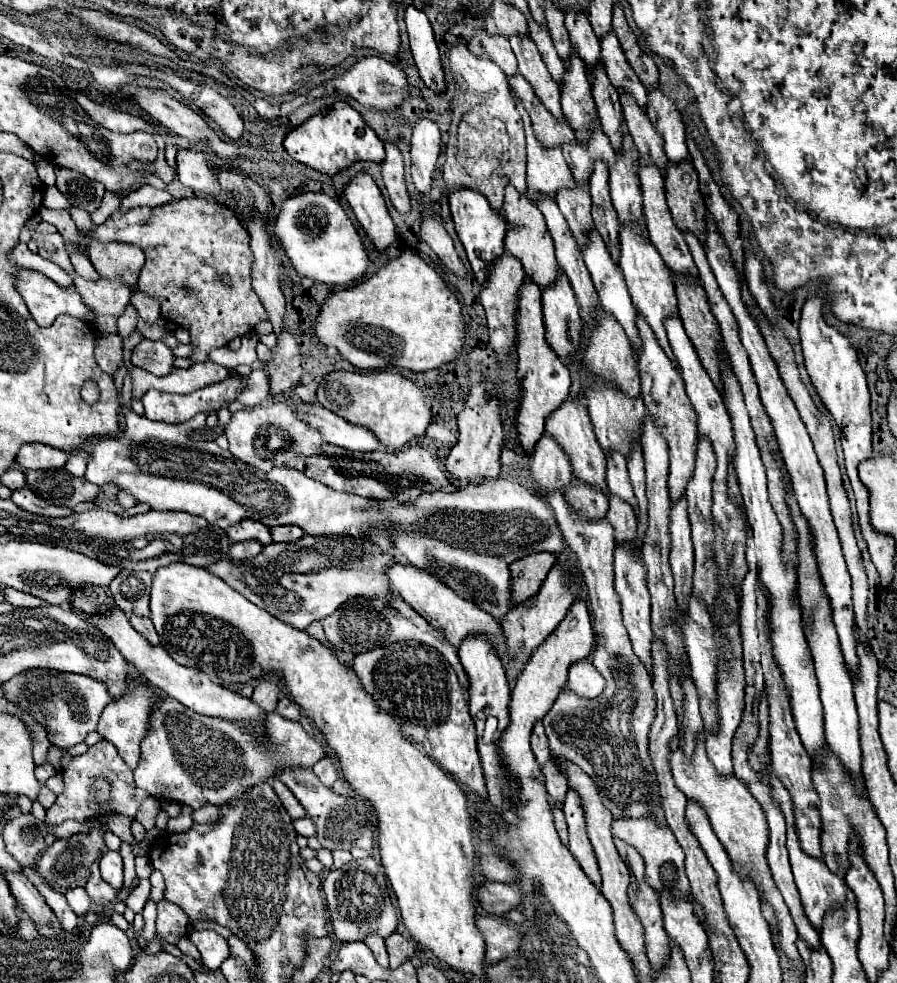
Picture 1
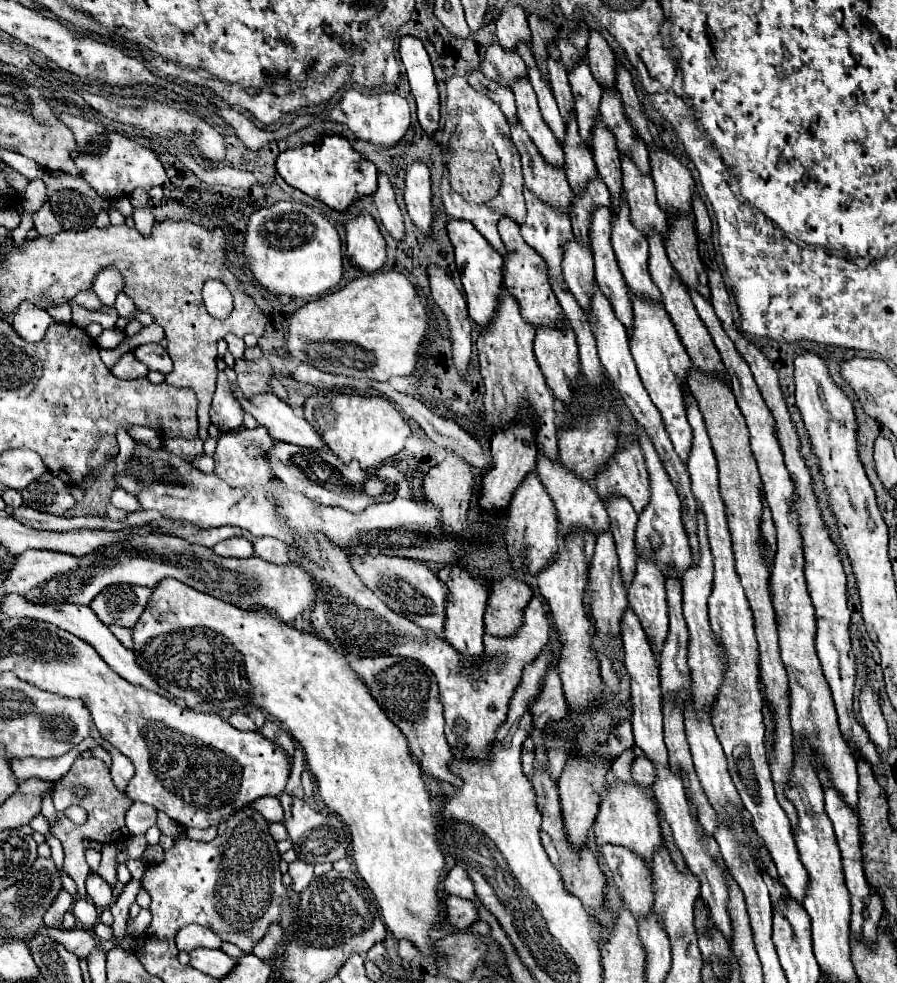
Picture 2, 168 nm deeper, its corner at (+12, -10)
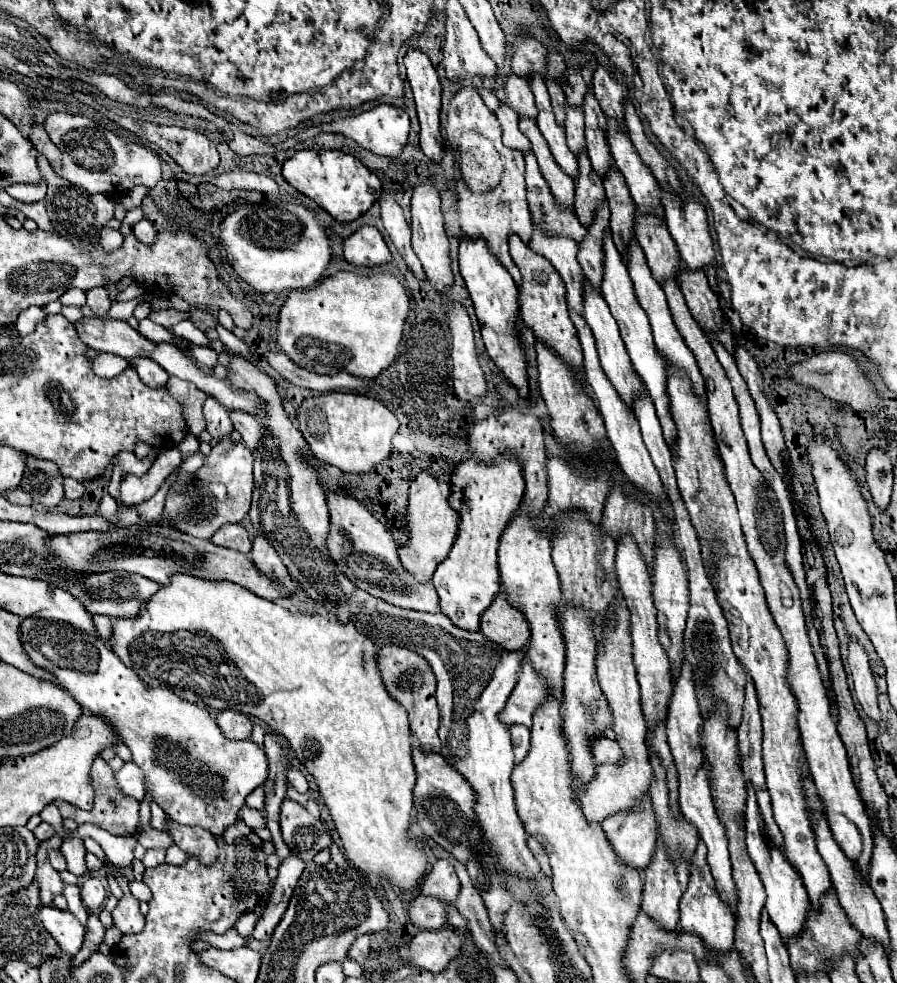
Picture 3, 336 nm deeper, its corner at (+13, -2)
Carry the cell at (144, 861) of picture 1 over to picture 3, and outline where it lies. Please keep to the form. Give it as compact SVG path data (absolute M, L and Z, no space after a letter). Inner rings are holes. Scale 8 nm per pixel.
M82 824L82 826L78 826L76 836L82 838L82 840L84 840L86 836L94 838L94 840L102 846L102 850L106 852L110 864L116 866L116 868L130 866L130 862L132 862L132 852L134 852L134 848L136 848L136 844L138 844L138 840L136 840L134 836L126 836L126 838L114 836L114 834L102 830L102 828L94 826L94 824Z

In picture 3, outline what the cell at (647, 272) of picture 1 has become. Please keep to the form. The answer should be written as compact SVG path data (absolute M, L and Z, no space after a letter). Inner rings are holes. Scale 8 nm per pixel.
M668 366L668 396L670 396L672 418L678 428L678 438L674 446L676 448L674 470L678 478L680 496L688 508L692 524L696 526L694 530L698 540L702 542L702 538L710 534L710 538L722 538L724 542L720 550L722 558L718 558L718 574L714 574L712 584L714 584L720 608L724 612L724 618L728 620L732 650L738 662L748 670L756 686L760 714L762 714L762 728L764 728L762 754L764 754L766 786L772 798L776 824L784 836L784 854L798 868L804 880L804 886L808 890L810 902L818 906L820 896L824 896L832 888L832 882L830 882L828 868L816 850L814 830L810 826L810 814L806 810L808 806L802 790L802 776L808 772L808 764L806 764L798 722L796 722L798 704L786 682L786 668L788 668L786 644L766 606L766 598L758 580L756 566L746 550L736 502L724 476L724 464L718 456L718 446L710 426L708 408L694 394L692 382L686 376L686 372L680 372L672 366Z

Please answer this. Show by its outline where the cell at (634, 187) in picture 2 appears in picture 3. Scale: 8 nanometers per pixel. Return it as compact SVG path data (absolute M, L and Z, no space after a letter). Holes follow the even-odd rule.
M636 216L636 242L642 246L650 272L656 282L676 280L682 270L682 260L666 224L656 216Z

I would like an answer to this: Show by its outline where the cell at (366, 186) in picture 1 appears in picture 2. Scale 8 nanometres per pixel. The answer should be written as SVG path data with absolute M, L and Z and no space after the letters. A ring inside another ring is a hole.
M361 212L345 224L347 230L347 258L353 266L375 272L385 264L385 238L379 232L371 214Z

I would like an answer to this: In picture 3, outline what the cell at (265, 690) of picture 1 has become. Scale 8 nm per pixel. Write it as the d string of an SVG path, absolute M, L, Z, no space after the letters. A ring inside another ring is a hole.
M236 710L218 712L216 714L216 722L218 722L218 728L222 730L222 734L226 734L226 738L234 738L234 740L250 738L252 722L242 712L236 712Z

